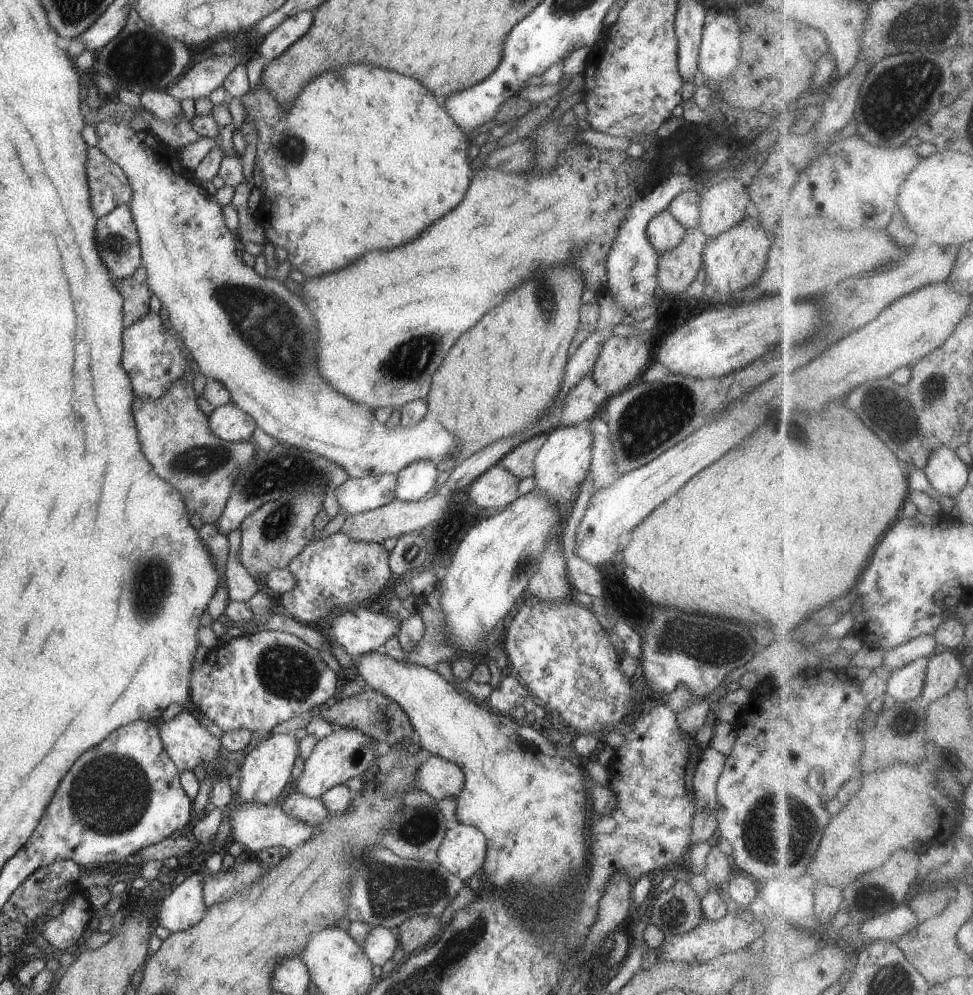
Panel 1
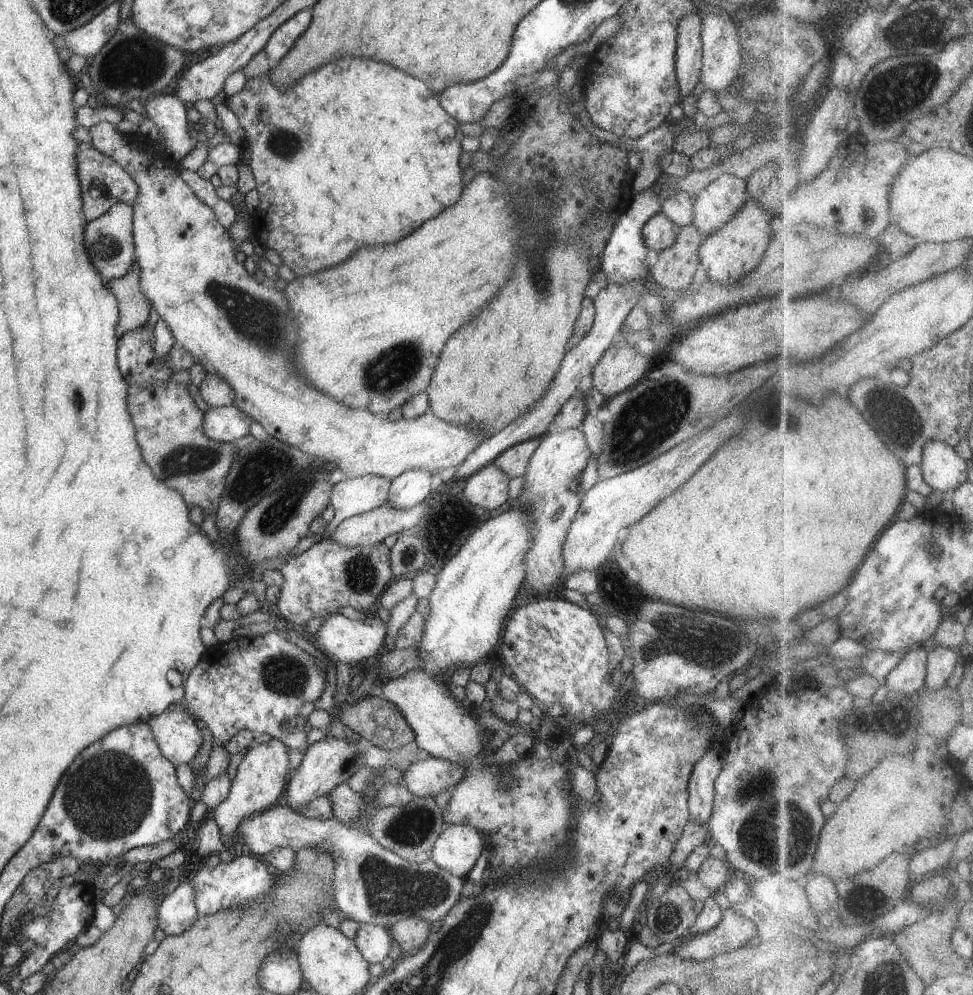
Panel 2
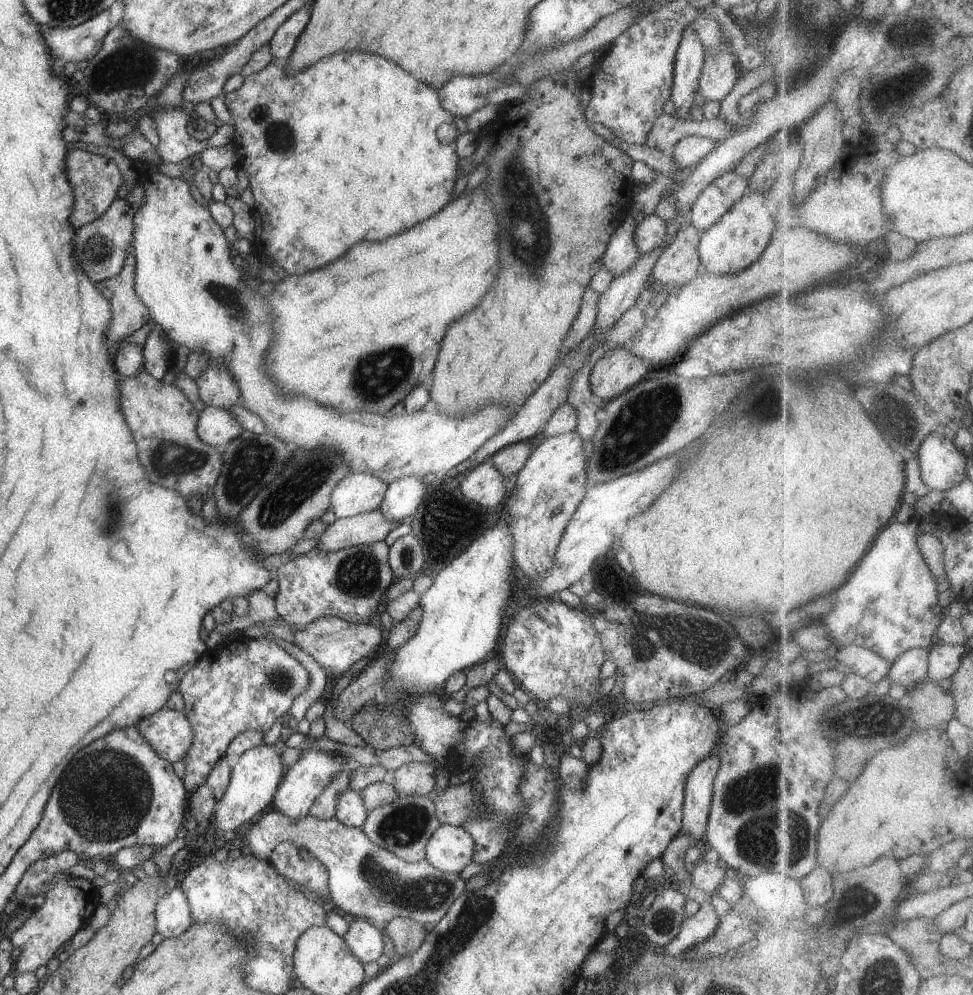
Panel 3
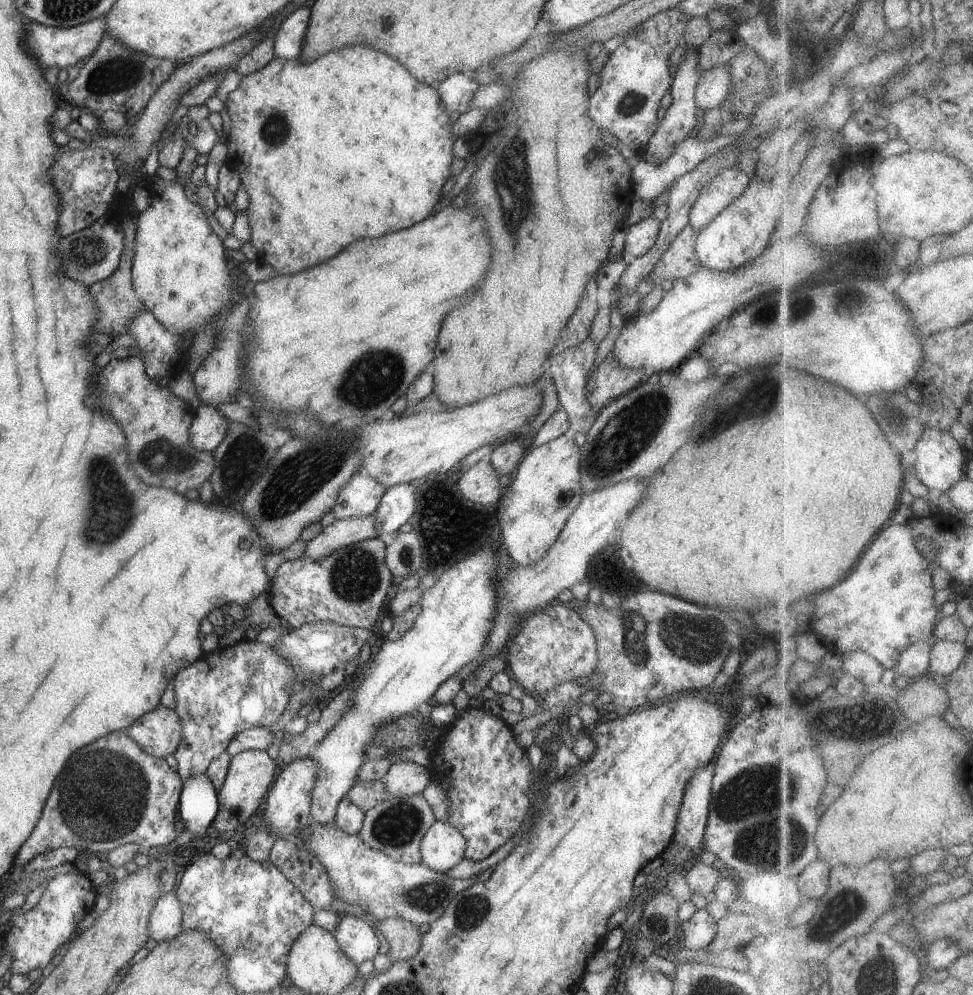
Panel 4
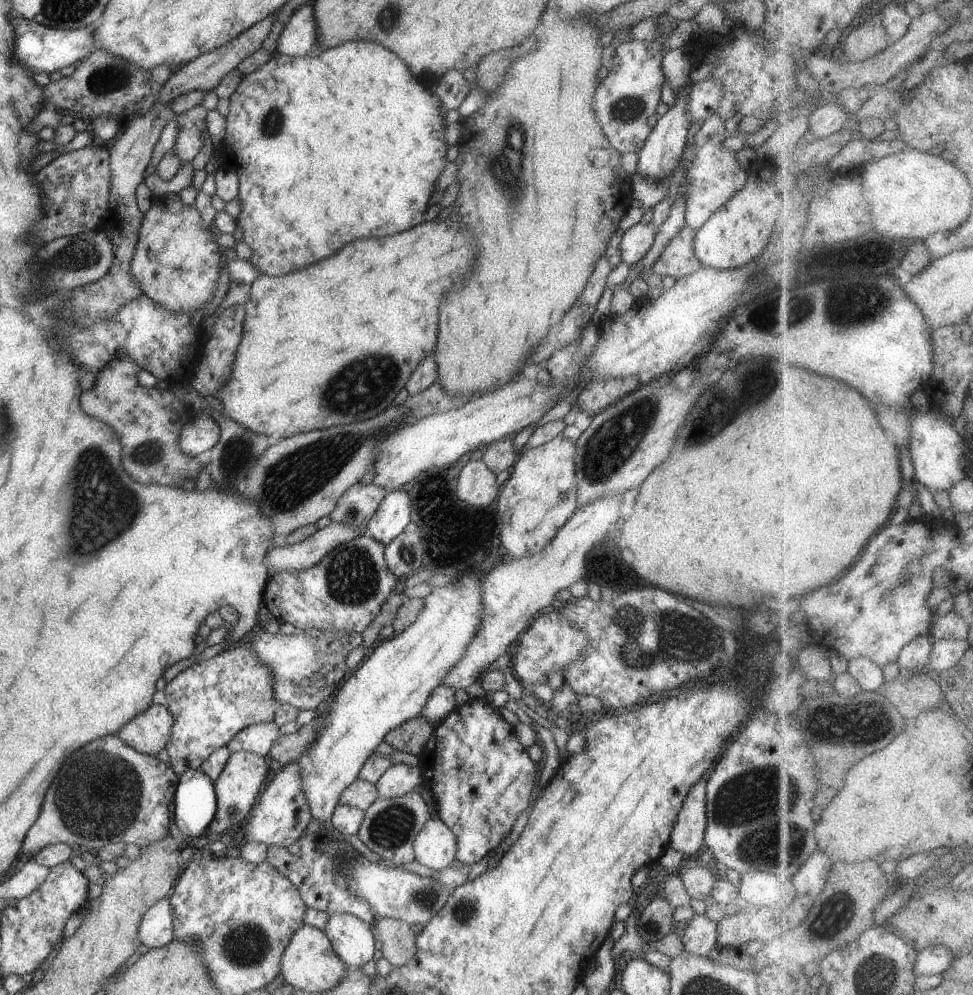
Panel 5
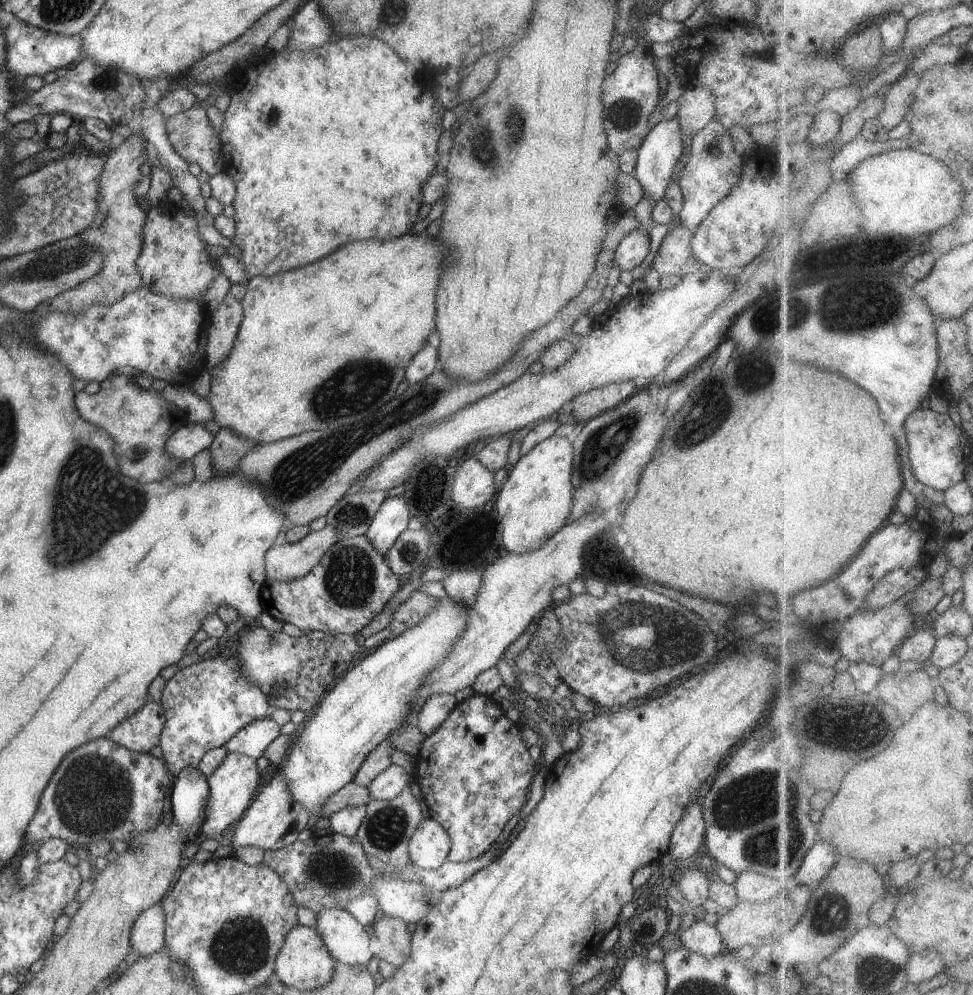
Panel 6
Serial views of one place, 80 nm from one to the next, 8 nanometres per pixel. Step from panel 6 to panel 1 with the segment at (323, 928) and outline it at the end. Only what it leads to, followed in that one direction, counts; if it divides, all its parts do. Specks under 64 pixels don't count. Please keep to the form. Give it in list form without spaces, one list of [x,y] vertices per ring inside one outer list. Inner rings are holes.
[[[382,925],[371,927],[372,930],[362,948],[374,966],[383,966],[394,956],[394,952],[398,948],[398,936],[396,932]]]

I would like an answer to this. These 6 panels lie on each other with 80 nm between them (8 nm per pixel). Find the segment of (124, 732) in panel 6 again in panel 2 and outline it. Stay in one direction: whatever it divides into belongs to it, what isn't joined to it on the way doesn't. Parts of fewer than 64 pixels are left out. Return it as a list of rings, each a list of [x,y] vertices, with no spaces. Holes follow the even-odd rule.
[[[184,708],[177,711],[166,709],[147,722],[162,754],[177,767],[192,764],[204,736],[195,718]]]

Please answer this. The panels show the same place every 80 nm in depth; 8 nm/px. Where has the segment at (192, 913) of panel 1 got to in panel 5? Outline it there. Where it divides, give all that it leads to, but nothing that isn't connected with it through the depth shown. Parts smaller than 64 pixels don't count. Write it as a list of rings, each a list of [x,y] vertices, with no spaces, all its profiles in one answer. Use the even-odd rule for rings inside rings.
[[[170,896],[154,903],[140,921],[141,943],[150,949],[163,947],[175,939],[173,937],[173,908],[169,898]]]

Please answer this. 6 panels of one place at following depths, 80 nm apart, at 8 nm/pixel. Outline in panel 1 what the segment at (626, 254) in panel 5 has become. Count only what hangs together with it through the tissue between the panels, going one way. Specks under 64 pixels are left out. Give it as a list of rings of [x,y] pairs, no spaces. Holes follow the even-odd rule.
[[[668,210],[652,217],[646,229],[648,240],[660,253],[676,248],[683,241],[686,231]]]

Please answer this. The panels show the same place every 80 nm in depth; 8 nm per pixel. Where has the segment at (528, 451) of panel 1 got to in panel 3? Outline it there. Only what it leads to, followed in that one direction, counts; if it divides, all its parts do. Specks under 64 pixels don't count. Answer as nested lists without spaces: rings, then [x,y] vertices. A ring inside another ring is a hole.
[[[537,440],[520,441],[501,448],[490,459],[505,477],[514,476],[524,468],[537,444]]]

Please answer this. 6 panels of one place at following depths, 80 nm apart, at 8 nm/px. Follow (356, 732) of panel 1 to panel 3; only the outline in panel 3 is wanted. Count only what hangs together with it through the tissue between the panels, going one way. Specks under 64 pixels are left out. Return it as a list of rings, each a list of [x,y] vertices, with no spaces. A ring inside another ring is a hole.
[[[314,747],[303,751],[302,756],[293,764],[281,780],[280,786],[274,795],[271,808],[283,812],[290,818],[305,817],[310,807],[319,798],[320,793],[339,775],[343,760],[337,757],[336,752],[317,750]]]

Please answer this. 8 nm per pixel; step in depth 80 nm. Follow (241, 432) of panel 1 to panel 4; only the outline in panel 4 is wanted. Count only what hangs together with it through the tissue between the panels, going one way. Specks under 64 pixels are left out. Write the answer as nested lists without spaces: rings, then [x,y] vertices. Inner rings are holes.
[[[201,404],[193,411],[195,417],[189,432],[190,442],[195,449],[214,452],[224,442],[231,421],[217,407]]]

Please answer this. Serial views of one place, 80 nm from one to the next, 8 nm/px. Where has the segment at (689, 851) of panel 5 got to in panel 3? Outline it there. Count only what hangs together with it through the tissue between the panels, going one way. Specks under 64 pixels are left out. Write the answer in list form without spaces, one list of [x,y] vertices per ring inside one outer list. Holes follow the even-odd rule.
[[[714,751],[692,768],[685,782],[682,831],[689,832],[697,842],[708,827],[713,782],[720,765],[719,754]]]

